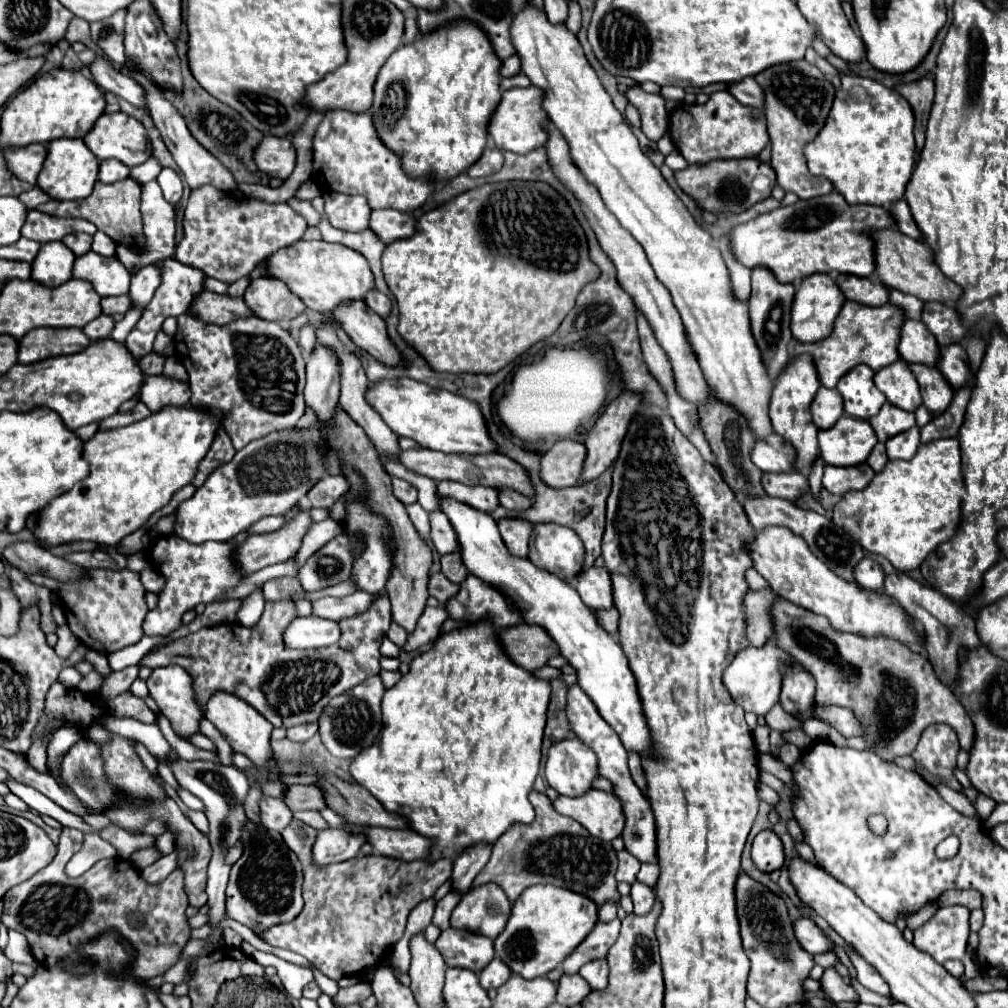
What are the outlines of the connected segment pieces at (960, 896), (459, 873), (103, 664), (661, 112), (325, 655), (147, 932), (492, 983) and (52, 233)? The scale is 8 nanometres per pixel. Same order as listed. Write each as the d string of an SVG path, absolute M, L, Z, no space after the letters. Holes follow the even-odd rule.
M947 890L939 896L937 900L939 906L953 906L953 904L961 904L967 906L969 910L981 908L983 904L983 894L979 894L977 890Z
M491 842L485 844L473 844L469 848L463 850L463 854L459 856L459 860L455 858L453 864L453 888L459 892L467 892L471 888L473 878L483 870L483 866L489 862L491 858Z
M87 652L87 658L85 660L89 660L93 666L95 666L95 670L99 672L99 674L103 674L103 676L109 676L111 674L111 668L109 668L109 664L107 664L107 658L103 656L103 654L99 654L99 652Z
M639 86L629 88L625 92L625 98L629 104L633 104L639 114L641 114L641 130L645 136L653 142L657 142L667 128L667 110L665 110L665 100L659 94L647 94Z
M387 592L375 594L375 600L365 612L338 622L341 638L333 646L317 650L287 650L283 646L283 631L296 617L293 601L267 602L261 620L253 628L243 628L239 624L201 628L171 644L149 650L139 666L153 670L179 664L185 668L193 678L195 702L203 710L209 698L219 690L249 702L273 726L291 728L317 722L331 698L379 674L379 646L391 624L391 602Z
M62 828L53 862L3 896L5 908L1 922L25 934L31 954L43 966L55 966L59 960L75 958L73 950L79 942L87 942L99 932L115 928L137 950L131 972L143 980L163 976L163 972L179 962L185 944L191 940L191 926L185 916L189 908L185 872L177 868L159 884L149 884L131 862L109 858L99 860L83 876L69 878L65 874L65 864L79 851L83 838L80 830ZM29 902L35 902L35 908L25 908Z
M493 958L485 968L483 972L479 974L479 982L485 990L489 988L501 988L511 976L511 970L499 960L499 958Z
M31 210L27 214L27 220L21 228L21 234L29 240L37 240L41 244L53 242L53 240L61 240L65 234L71 232L87 232L87 234L95 234L97 228L93 222L87 220L77 220L77 218L55 218L49 214L43 214L39 210Z

